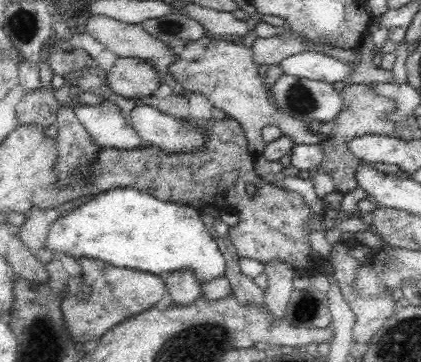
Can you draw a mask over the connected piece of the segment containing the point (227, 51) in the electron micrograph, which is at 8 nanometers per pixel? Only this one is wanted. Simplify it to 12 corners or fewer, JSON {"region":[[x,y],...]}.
{"region":[[216,39],[169,66],[242,125],[249,150],[277,125],[295,145],[333,141],[271,105],[253,49]]}

